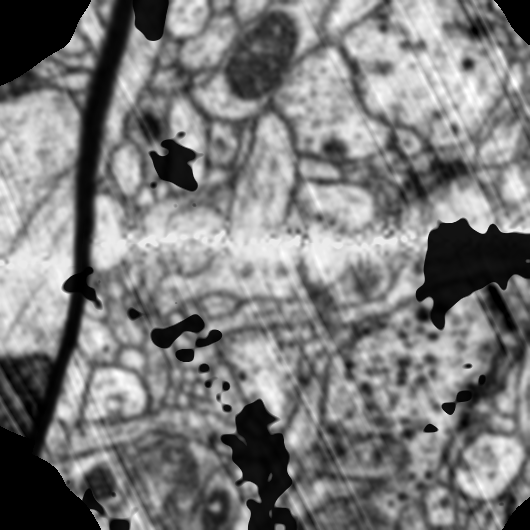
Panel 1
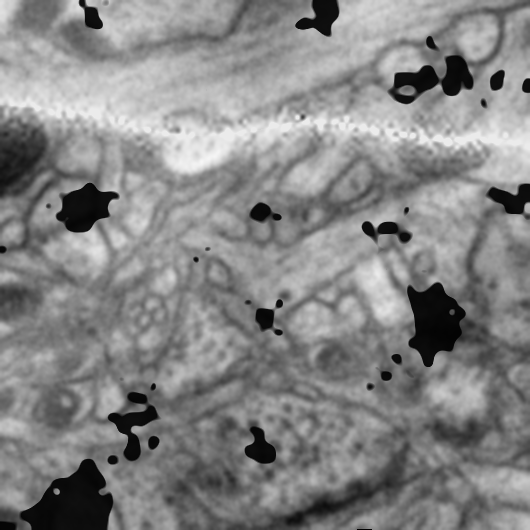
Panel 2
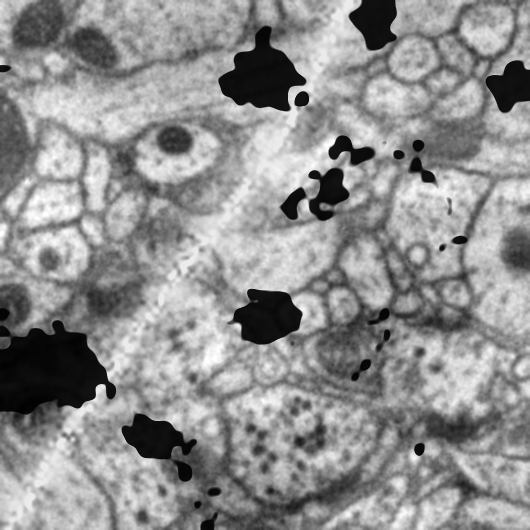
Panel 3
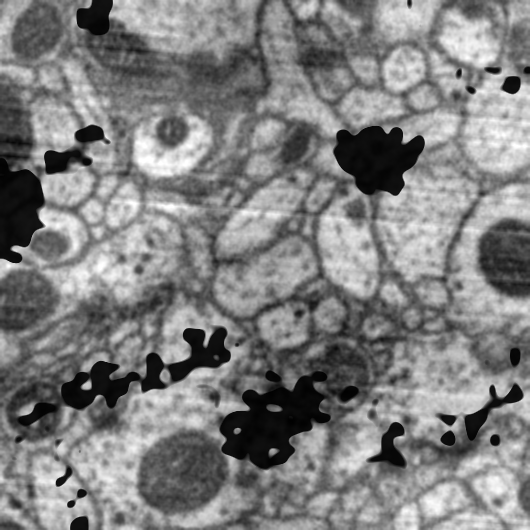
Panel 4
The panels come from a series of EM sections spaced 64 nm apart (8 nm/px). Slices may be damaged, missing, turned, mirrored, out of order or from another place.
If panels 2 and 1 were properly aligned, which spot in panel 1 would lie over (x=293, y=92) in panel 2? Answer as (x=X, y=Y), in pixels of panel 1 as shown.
(x=124, y=112)

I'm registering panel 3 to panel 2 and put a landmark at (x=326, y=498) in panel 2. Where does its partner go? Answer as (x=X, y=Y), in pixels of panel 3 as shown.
(x=321, y=488)

